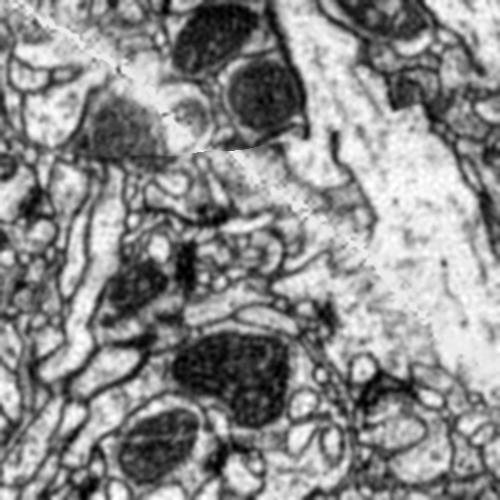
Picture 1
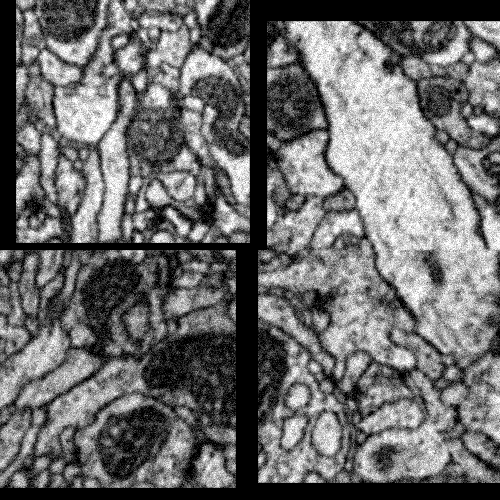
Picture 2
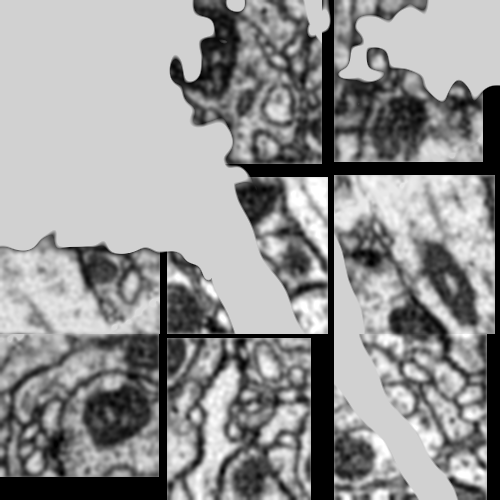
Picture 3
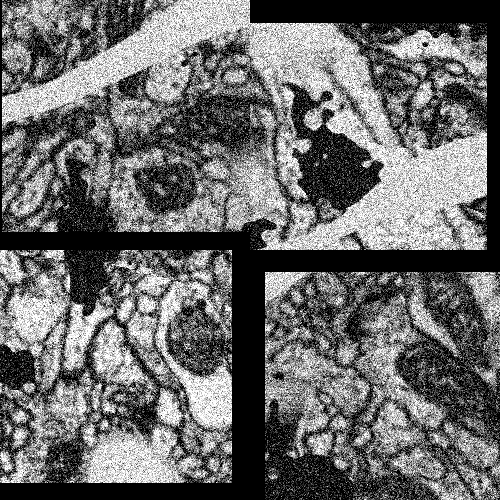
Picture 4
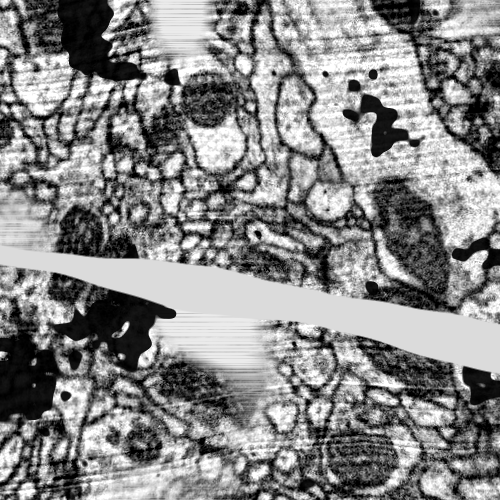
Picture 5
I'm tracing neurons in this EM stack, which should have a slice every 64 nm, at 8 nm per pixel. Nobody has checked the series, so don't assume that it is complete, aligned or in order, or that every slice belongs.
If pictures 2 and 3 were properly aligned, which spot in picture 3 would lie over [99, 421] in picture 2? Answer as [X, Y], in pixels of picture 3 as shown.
[82, 400]

